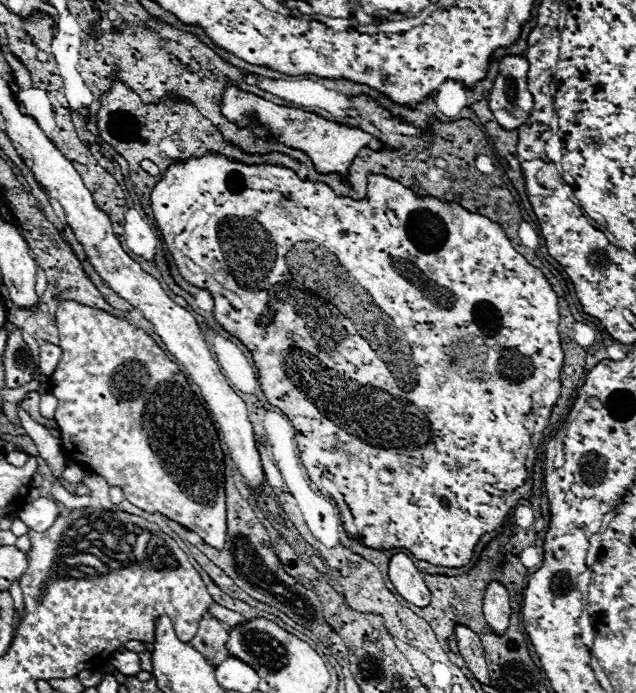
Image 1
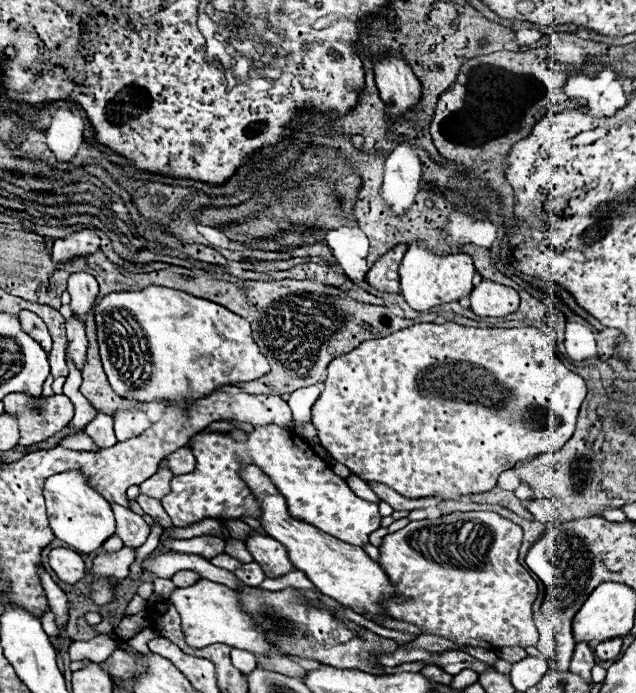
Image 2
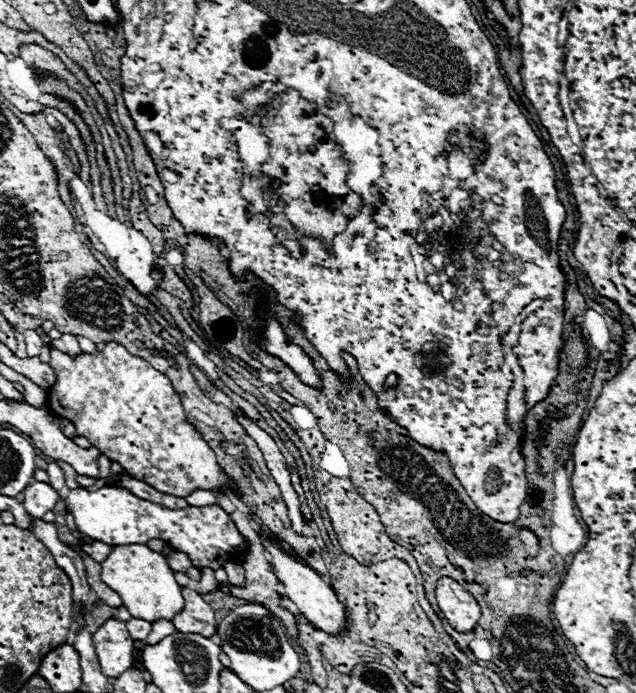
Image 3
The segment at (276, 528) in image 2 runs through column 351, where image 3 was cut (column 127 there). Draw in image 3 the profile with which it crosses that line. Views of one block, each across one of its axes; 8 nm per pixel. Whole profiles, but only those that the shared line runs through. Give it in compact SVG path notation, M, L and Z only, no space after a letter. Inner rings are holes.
M124 544L112 546L108 558L102 562L102 582L106 582L120 598L128 612L142 620L172 620L176 612L184 606L180 586L174 578L174 572L168 568L168 562L162 554L150 550L146 544Z

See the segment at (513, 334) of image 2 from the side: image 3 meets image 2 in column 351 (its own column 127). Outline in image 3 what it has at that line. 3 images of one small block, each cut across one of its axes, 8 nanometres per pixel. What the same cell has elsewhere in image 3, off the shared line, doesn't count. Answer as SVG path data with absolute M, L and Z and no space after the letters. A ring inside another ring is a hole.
M110 342L100 346L96 354L80 354L76 358L60 350L52 350L50 366L56 370L58 382L48 392L48 408L52 408L52 412L56 412L60 418L68 418L76 426L78 436L88 438L90 444L100 448L104 456L120 462L120 466L132 478L144 480L158 492L180 498L186 498L194 488L214 492L216 488L224 488L228 484L212 448L202 440L194 426L186 422L180 398L176 398L170 380L154 370L146 360L132 356L124 346Z

